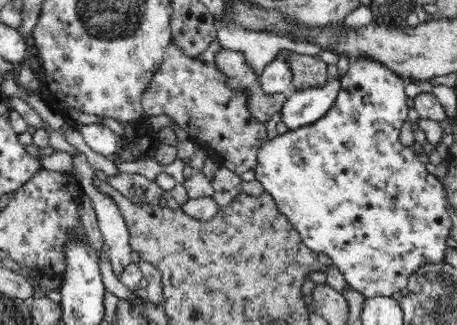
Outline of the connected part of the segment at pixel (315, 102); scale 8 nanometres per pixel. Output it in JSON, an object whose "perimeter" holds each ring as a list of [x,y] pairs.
{"perimeter":[[[329,79],[323,87],[293,88],[279,110],[280,121],[295,130],[318,121],[334,105],[341,88],[339,79]]]}

